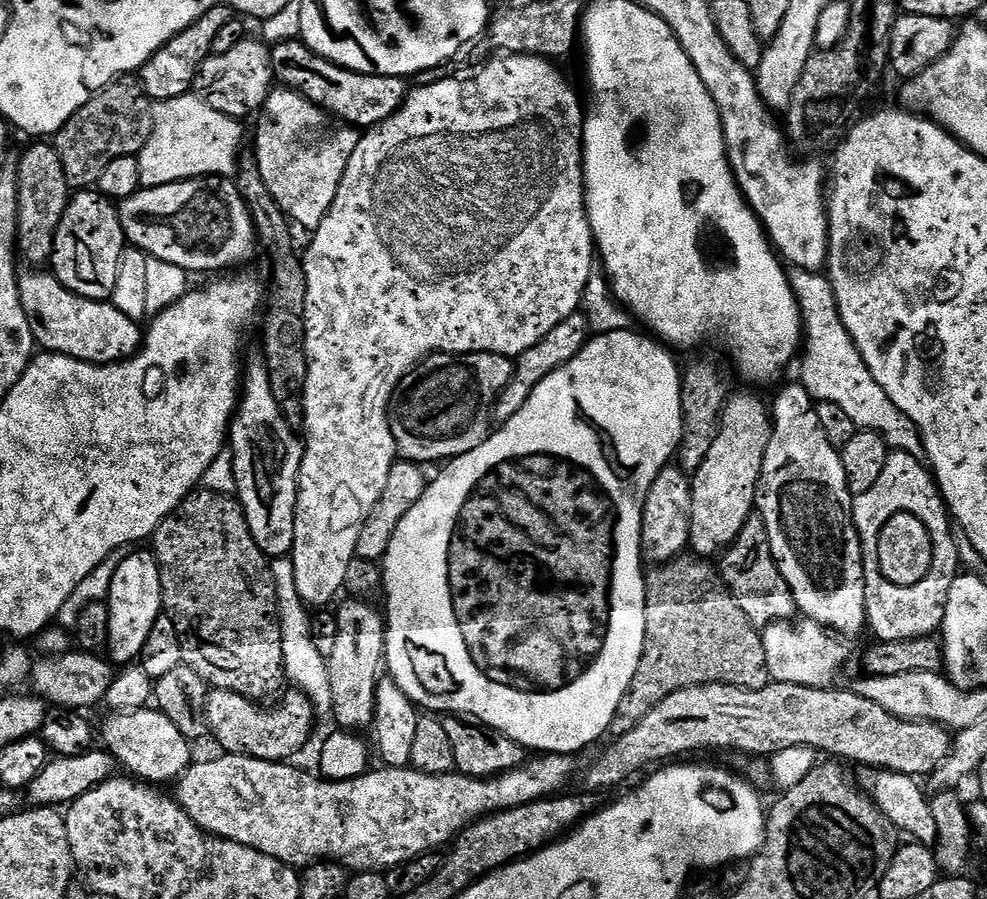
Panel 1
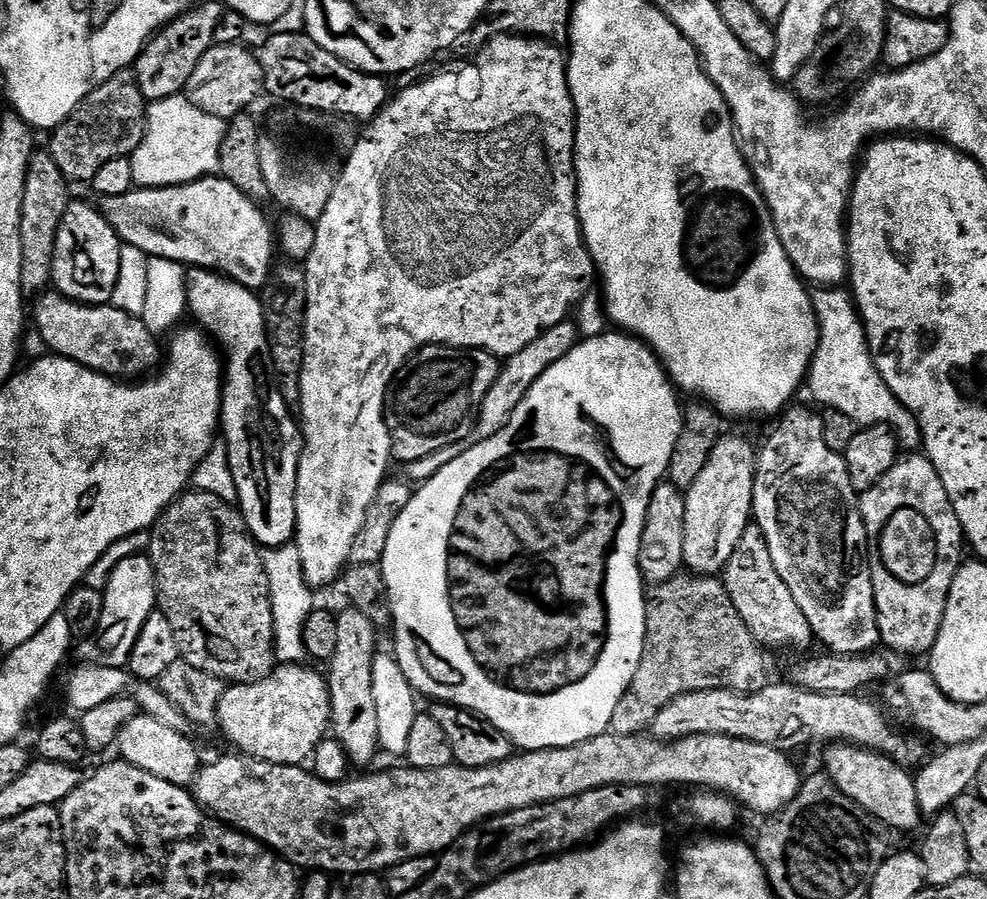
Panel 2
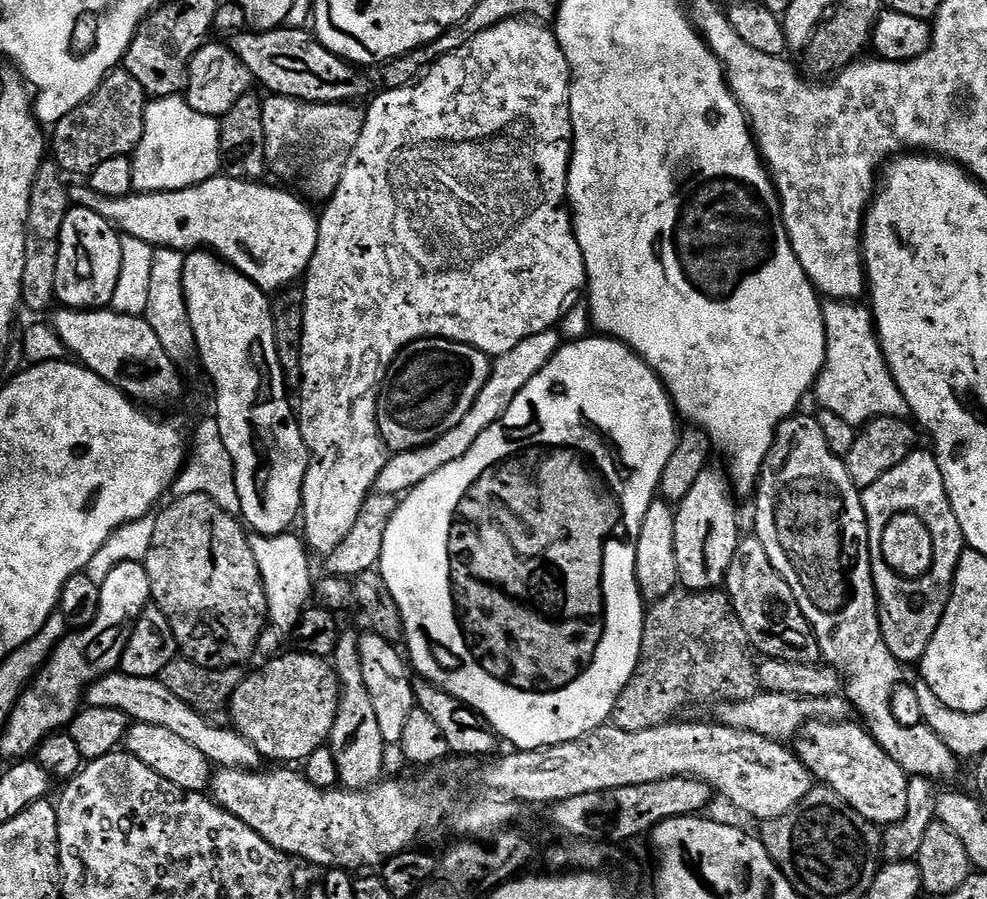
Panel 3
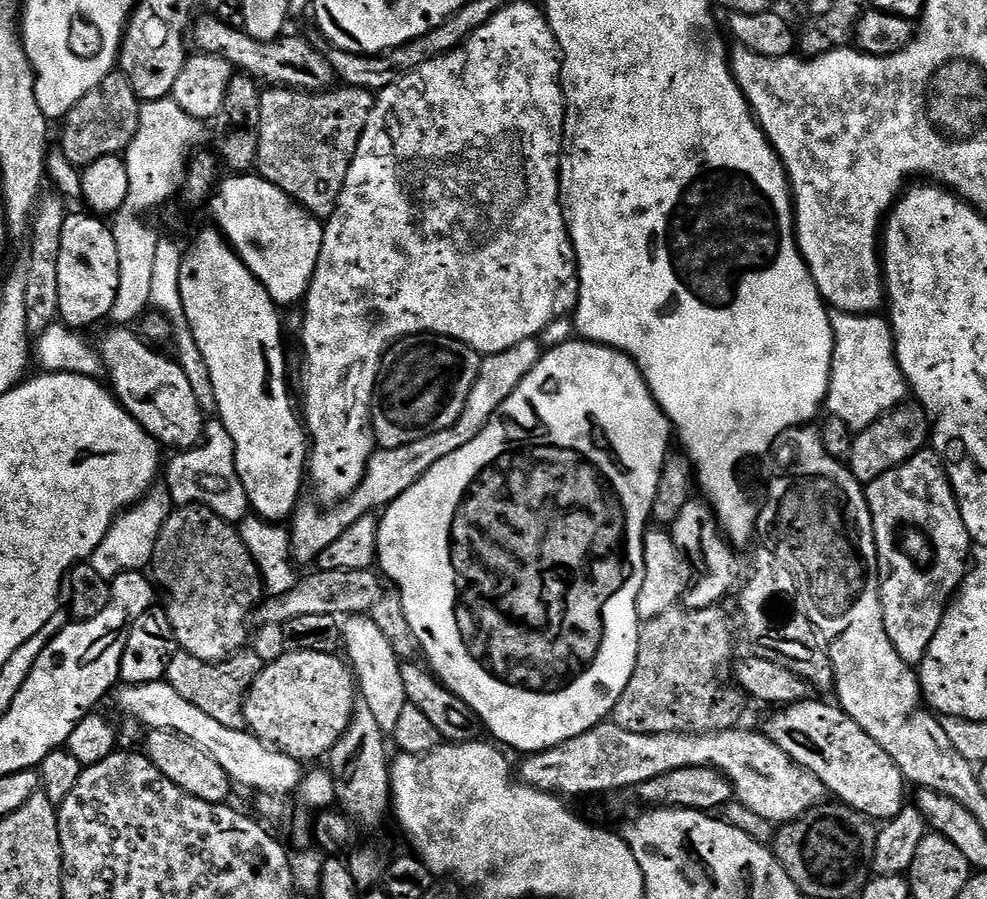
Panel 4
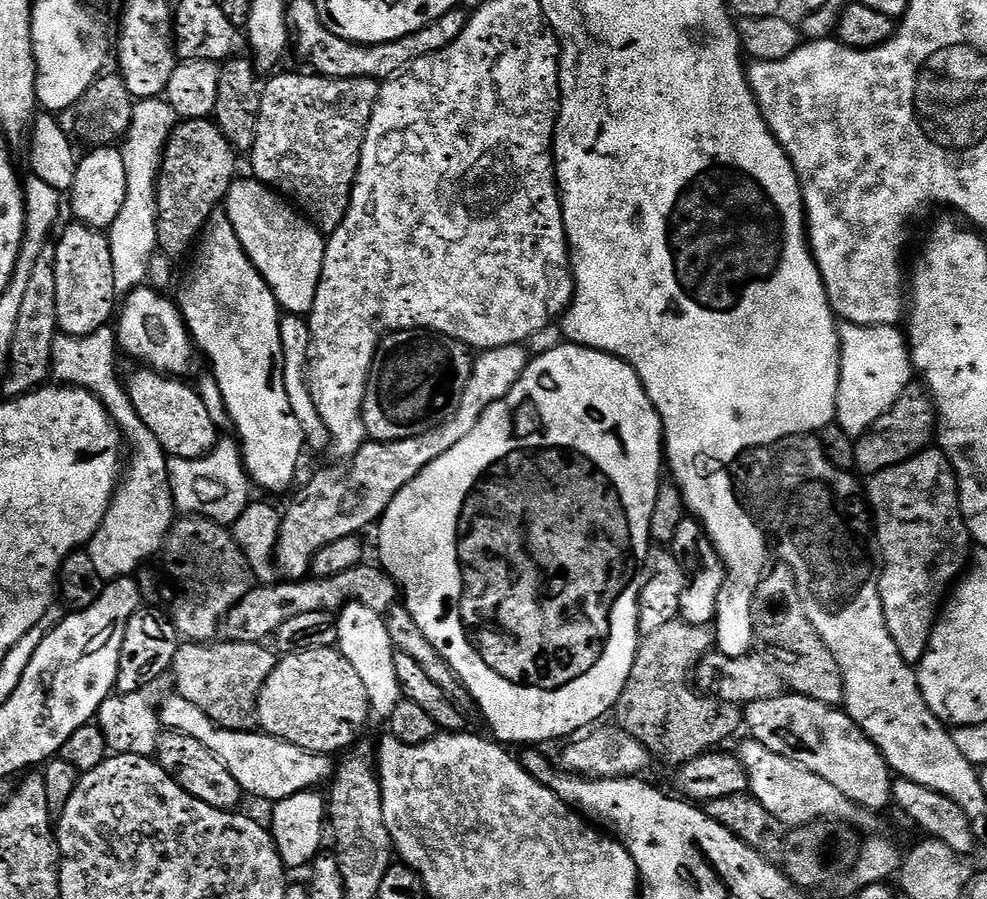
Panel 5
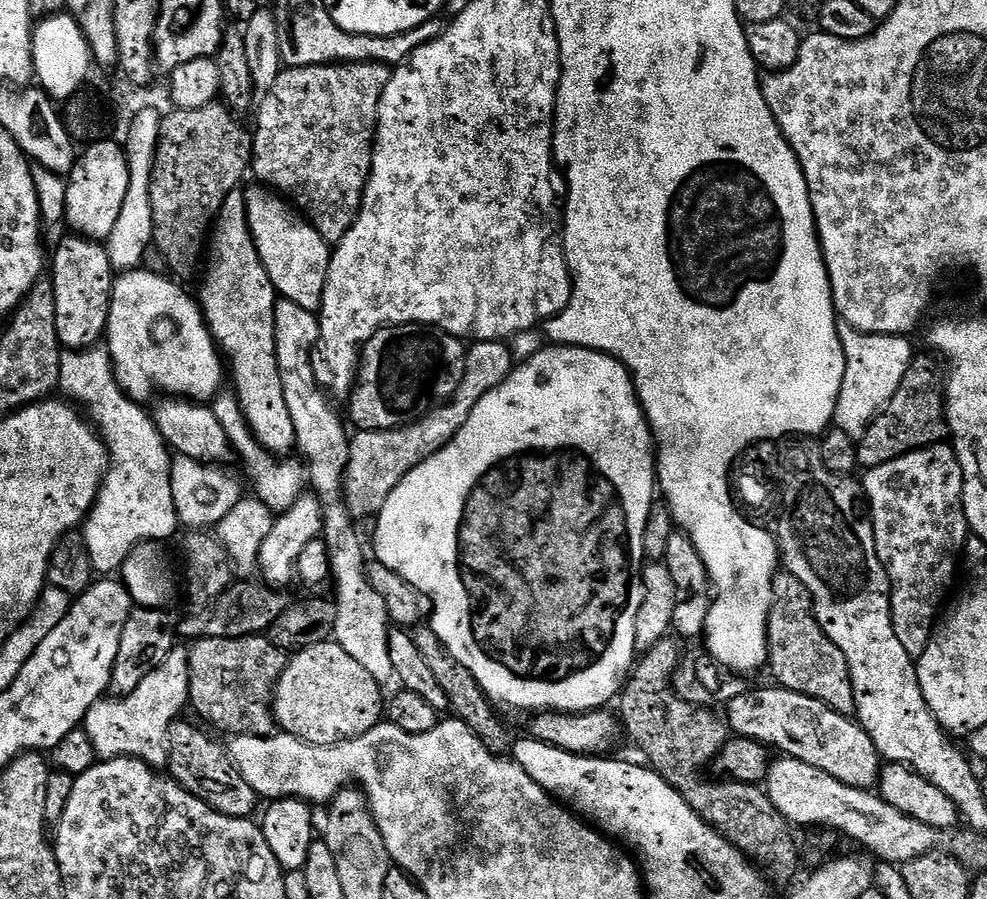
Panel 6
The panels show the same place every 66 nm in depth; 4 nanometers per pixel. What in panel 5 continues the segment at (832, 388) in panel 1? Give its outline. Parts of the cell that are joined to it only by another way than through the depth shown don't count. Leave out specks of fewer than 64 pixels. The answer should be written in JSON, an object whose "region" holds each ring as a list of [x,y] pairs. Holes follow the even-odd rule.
{"region":[[[844,322],[839,325],[838,331],[840,381],[835,423],[848,436],[859,438],[892,409],[894,402],[898,402],[901,394],[913,383],[912,353],[908,351],[905,333],[896,326],[862,326]]]}

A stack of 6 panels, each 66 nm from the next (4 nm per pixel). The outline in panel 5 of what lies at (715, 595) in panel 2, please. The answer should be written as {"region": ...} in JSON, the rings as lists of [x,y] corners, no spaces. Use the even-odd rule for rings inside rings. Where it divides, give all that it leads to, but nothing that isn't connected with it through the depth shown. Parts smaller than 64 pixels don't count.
{"region":[[[677,618],[674,622],[666,622],[666,626],[647,633],[636,647],[634,666],[630,670],[630,678],[626,678],[626,686],[618,698],[614,709],[615,723],[647,748],[653,757],[660,756],[664,748],[672,748],[664,756],[668,764],[679,766],[688,760],[698,758],[703,752],[715,749],[723,740],[728,740],[736,731],[741,731],[744,724],[744,713],[741,705],[731,704],[725,700],[707,695],[694,687],[694,673],[703,658],[714,648],[714,632],[703,624],[688,624]]]}

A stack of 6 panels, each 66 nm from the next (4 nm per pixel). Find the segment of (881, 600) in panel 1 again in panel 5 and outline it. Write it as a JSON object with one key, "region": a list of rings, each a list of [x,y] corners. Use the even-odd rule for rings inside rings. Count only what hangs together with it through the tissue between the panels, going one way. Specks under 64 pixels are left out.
{"region":[[[925,450],[898,466],[877,472],[869,484],[866,500],[874,517],[874,540],[882,561],[880,597],[886,626],[898,654],[916,666],[928,652],[932,627],[970,556],[970,537],[960,509],[956,474],[943,452]]]}

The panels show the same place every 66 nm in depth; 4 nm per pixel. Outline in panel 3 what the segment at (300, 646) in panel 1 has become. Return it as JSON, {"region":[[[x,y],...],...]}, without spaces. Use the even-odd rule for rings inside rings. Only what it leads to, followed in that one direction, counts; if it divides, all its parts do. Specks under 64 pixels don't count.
{"region":[[[289,530],[277,536],[249,535],[250,550],[254,550],[254,558],[258,561],[258,574],[262,574],[262,586],[266,590],[268,618],[271,627],[280,632],[291,633],[300,615],[309,607],[314,596],[314,579],[312,580],[312,564],[308,561],[310,549],[295,531]]]}

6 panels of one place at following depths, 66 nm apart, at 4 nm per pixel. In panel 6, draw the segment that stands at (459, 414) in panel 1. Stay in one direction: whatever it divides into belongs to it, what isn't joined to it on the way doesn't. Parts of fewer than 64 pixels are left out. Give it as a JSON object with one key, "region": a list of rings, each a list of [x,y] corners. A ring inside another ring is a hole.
{"region":[[[389,324],[366,341],[360,367],[347,397],[351,427],[361,432],[394,430],[422,419],[433,408],[452,399],[464,377],[465,341],[426,324]]]}

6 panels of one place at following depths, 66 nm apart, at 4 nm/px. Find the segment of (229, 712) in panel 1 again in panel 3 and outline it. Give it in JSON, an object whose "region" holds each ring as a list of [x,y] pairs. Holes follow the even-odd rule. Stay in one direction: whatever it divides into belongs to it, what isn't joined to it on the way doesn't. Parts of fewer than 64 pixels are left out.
{"region":[[[292,650],[289,656],[280,656],[277,660],[270,661],[265,668],[260,668],[257,672],[249,671],[238,690],[234,690],[230,705],[233,720],[231,723],[235,731],[239,732],[242,738],[246,738],[246,742],[250,742],[254,750],[258,750],[261,758],[265,761],[280,760],[276,762],[303,762],[310,758],[310,754],[314,754],[314,750],[325,747],[329,743],[339,709],[340,680],[336,676],[335,668],[327,659],[307,656],[299,650]]]}

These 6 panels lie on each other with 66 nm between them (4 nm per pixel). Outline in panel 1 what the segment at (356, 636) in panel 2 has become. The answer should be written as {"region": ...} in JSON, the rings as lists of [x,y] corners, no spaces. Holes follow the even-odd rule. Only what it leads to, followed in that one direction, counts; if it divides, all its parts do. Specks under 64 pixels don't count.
{"region":[[[348,598],[341,608],[335,609],[338,618],[338,643],[334,654],[326,659],[330,670],[330,692],[332,694],[331,715],[341,729],[371,729],[376,719],[376,691],[386,668],[384,647],[386,646],[386,620],[376,608],[363,604],[363,599]]]}

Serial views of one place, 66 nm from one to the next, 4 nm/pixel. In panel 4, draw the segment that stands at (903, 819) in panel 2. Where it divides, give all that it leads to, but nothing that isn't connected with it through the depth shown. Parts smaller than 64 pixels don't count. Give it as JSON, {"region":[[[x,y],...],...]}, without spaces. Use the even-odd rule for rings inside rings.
{"region":[[[809,698],[797,704],[777,707],[773,711],[776,713],[762,725],[764,735],[770,738],[770,742],[774,742],[774,746],[781,748],[794,763],[817,776],[824,783],[825,789],[831,795],[832,792],[836,795],[833,797],[839,803],[845,804],[847,808],[853,808],[855,812],[861,812],[872,822],[893,820],[906,806],[906,781],[898,770],[894,758],[890,758],[890,754],[886,754],[886,750],[882,750],[882,746],[878,746],[878,742],[874,742],[874,738],[870,738],[870,734],[866,734],[866,730],[862,730],[858,722],[854,722],[854,718],[847,716],[843,708],[835,703],[823,704],[816,699],[820,698]]]}

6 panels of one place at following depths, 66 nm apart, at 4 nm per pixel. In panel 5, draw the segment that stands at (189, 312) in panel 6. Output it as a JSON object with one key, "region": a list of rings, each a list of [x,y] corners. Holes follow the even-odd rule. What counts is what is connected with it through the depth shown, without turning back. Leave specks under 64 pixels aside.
{"region":[[[136,286],[128,297],[123,297],[122,307],[118,312],[118,344],[128,356],[140,360],[141,365],[163,372],[173,378],[187,377],[192,368],[194,341],[188,330],[188,324],[180,312],[180,305],[175,299],[166,296],[163,291],[151,286]]]}

